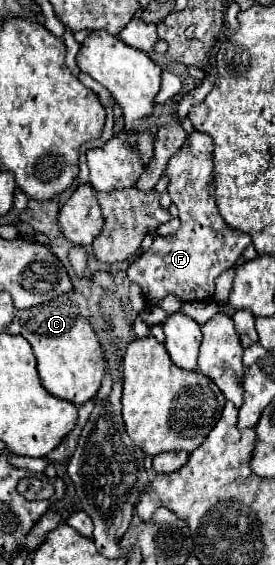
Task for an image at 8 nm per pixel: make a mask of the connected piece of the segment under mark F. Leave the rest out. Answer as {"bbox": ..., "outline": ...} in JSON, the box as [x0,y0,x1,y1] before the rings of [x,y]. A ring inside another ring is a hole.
{"bbox":[126,130,250,308],"outline":[[[194,130],[184,146],[168,160],[166,164],[166,170],[164,174],[168,176],[168,194],[172,198],[172,202],[176,204],[178,212],[180,212],[180,230],[172,236],[154,236],[154,242],[152,246],[142,254],[138,256],[126,270],[126,276],[130,282],[136,282],[142,292],[144,292],[144,298],[148,302],[150,308],[156,308],[158,302],[168,296],[168,294],[174,294],[178,296],[182,302],[202,302],[202,300],[210,300],[214,296],[214,280],[224,272],[228,270],[230,266],[234,266],[234,262],[240,258],[240,254],[244,252],[244,248],[250,244],[250,236],[240,232],[240,230],[234,230],[230,228],[224,218],[220,216],[218,212],[218,206],[216,206],[216,196],[214,196],[214,142],[212,142],[212,136],[210,134],[204,134],[204,132],[198,132]]]}

